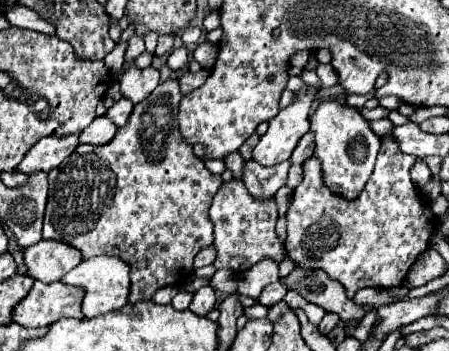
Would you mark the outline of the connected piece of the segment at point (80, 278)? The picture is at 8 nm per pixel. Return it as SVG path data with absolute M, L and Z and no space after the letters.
M90 257L82 259L82 263L68 271L62 279L66 285L76 285L86 291L84 303L82 303L82 313L86 317L98 317L116 309L122 309L128 303L130 295L130 269L128 263L124 263L118 257Z

